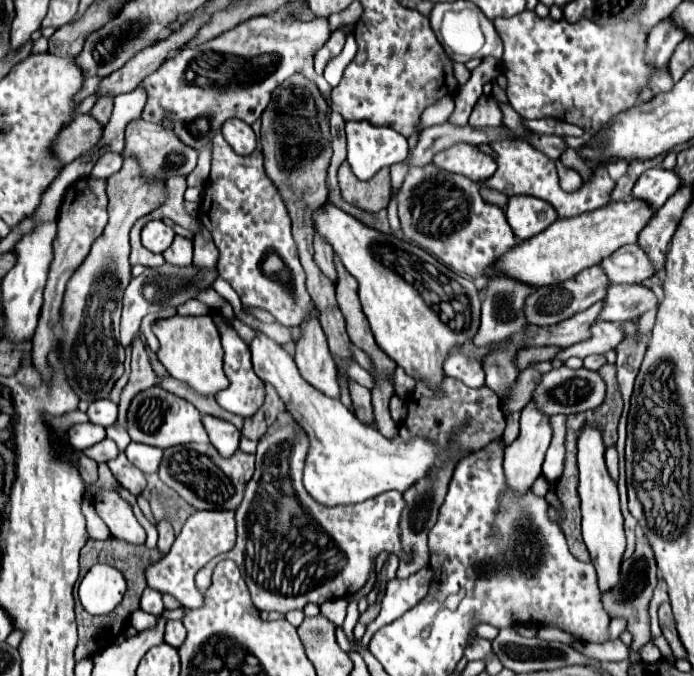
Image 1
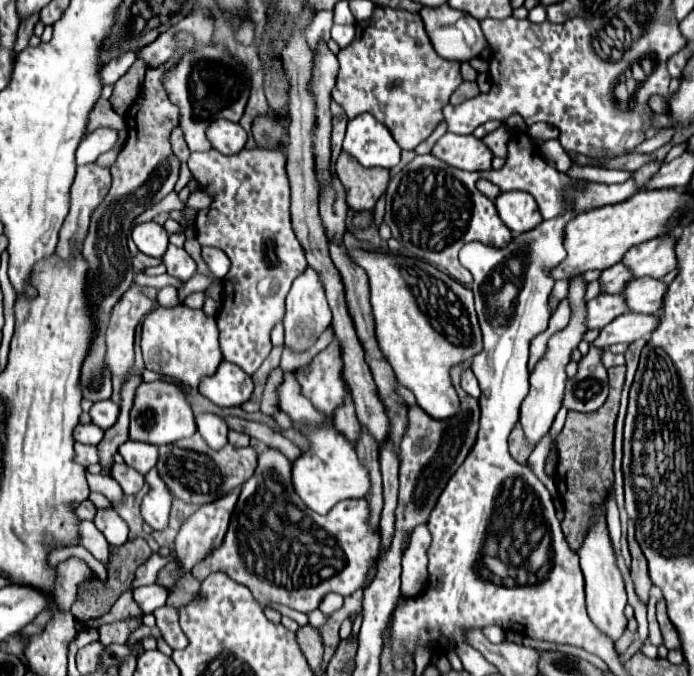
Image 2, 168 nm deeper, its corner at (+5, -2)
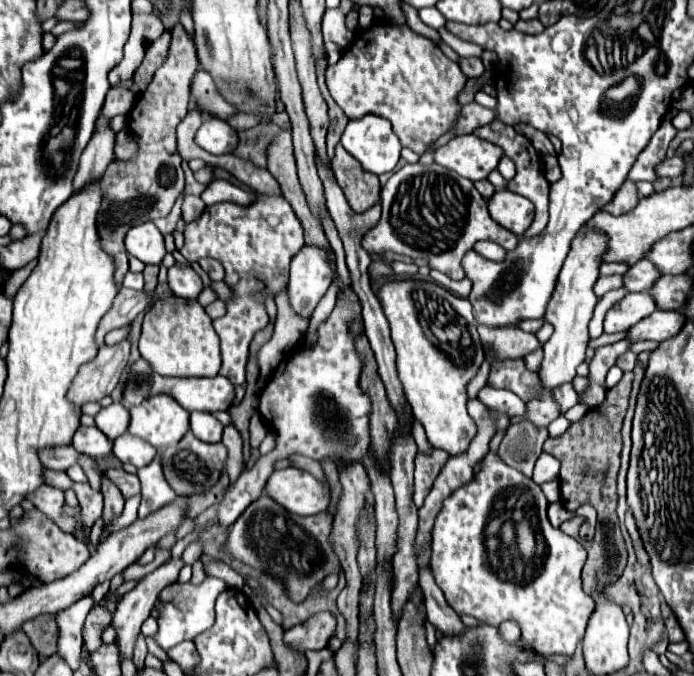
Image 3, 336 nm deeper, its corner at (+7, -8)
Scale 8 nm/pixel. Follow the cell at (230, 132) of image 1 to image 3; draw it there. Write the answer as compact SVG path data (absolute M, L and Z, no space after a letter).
M209 119L205 121L199 131L195 133L195 143L213 153L213 155L223 155L223 153L233 153L237 147L237 133L231 129L225 121L221 119Z

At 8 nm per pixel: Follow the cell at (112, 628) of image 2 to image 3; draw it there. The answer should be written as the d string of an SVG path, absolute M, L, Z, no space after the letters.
M175 557L167 559L167 561L165 561L163 565L159 565L153 573L145 575L145 577L135 585L135 589L131 589L129 593L125 593L125 595L121 597L121 601L119 601L119 605L117 605L117 611L115 611L115 615L113 615L113 625L115 625L115 629L117 629L119 649L121 649L121 653L123 653L125 657L133 657L135 639L137 639L137 635L139 635L139 631L141 631L143 621L151 615L153 603L157 601L157 593L159 593L163 587L167 587L169 583L177 581L177 575L179 575L179 571L181 571L183 565L185 565L185 563L183 563L181 557L177 557L177 559L175 559Z

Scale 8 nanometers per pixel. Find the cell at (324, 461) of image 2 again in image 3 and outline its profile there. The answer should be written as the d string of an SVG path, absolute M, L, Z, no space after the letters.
M297 467L273 471L265 489L275 503L281 503L281 507L293 511L295 515L323 513L327 511L331 499L329 487L319 483L311 473Z

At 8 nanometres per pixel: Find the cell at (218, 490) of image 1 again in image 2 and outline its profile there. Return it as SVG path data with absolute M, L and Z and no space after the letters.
M195 433L189 439L175 441L171 445L159 447L159 461L157 471L161 479L167 483L173 497L191 503L191 505L205 505L209 501L215 501L219 497L225 497L231 493L231 489L241 487L255 471L257 465L257 453L253 447L235 449L235 461L233 461L233 447L227 445L219 451L213 451L199 433Z

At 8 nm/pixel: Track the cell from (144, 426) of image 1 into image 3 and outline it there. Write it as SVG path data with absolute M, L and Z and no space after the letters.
M169 395L149 397L129 411L129 433L149 441L157 449L177 443L189 431L189 411Z

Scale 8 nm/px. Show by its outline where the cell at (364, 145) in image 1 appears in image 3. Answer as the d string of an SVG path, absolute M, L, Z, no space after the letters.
M373 115L349 121L341 143L365 171L375 175L393 171L401 153L401 143L391 131L391 123Z

